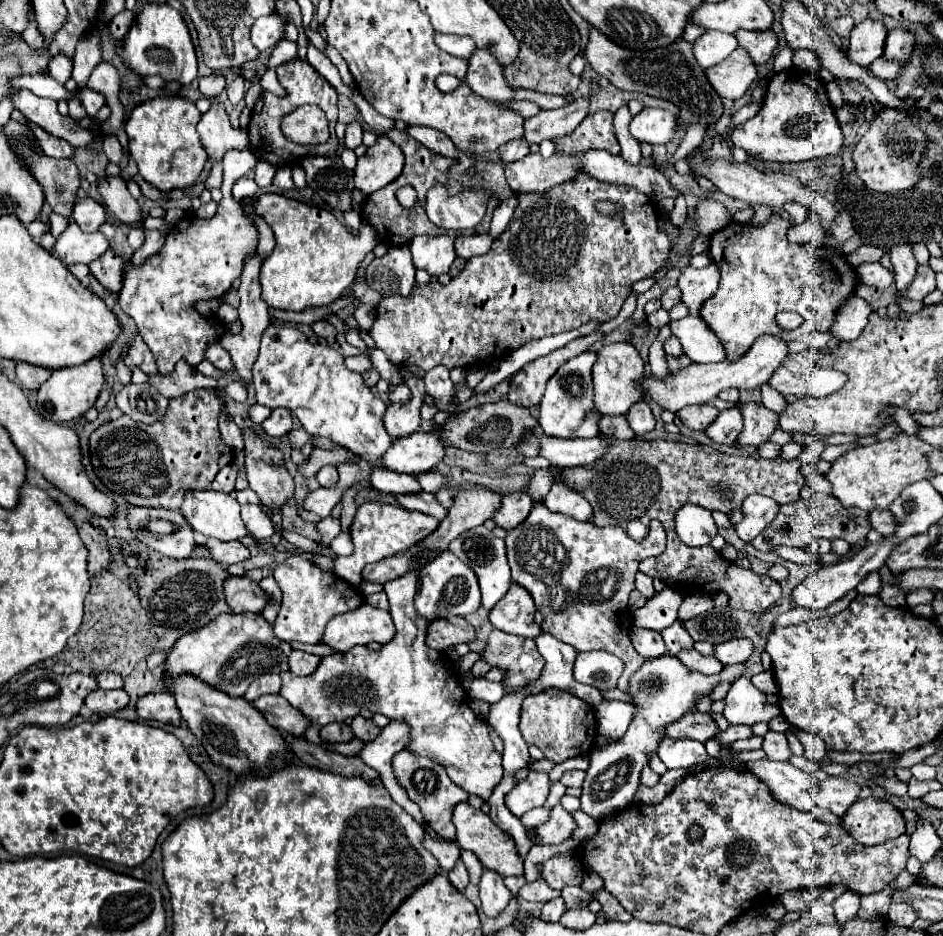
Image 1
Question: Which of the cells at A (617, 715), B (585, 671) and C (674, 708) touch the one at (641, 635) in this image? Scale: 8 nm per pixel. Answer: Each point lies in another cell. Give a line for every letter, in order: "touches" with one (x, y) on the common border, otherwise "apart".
A: apart
B: apart
C: touches (656, 657)

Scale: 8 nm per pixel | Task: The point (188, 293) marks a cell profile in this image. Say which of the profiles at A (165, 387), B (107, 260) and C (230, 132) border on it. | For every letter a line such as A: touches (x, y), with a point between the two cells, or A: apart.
A: touches (175, 364)
B: touches (122, 279)
C: touches (233, 149)

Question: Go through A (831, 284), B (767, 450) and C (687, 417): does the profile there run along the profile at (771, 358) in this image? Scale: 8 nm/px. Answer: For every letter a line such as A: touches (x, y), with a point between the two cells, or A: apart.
A: touches (754, 342)
B: apart
C: touches (691, 404)

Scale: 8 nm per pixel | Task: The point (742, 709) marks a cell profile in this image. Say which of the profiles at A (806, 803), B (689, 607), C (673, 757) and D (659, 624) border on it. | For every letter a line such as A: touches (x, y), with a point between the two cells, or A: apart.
A: apart
B: apart
C: apart
D: apart

